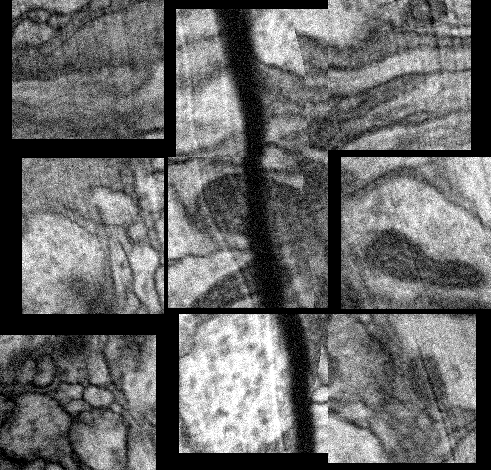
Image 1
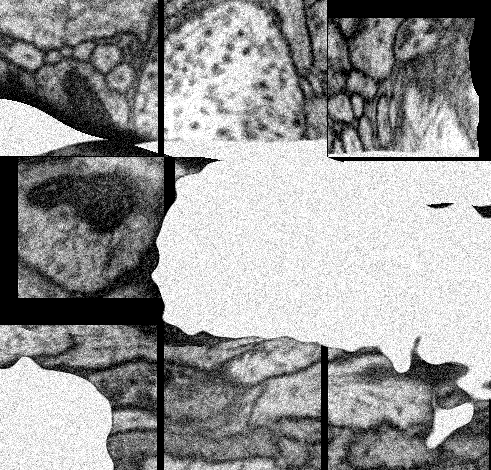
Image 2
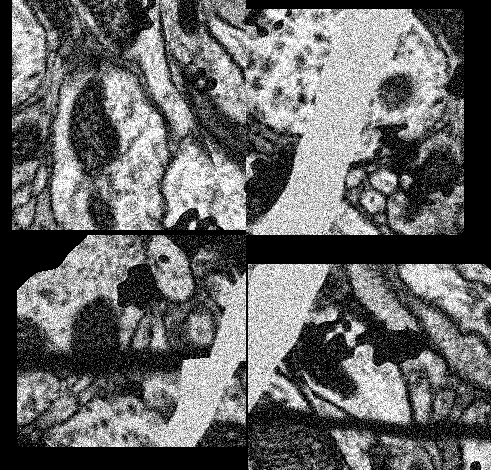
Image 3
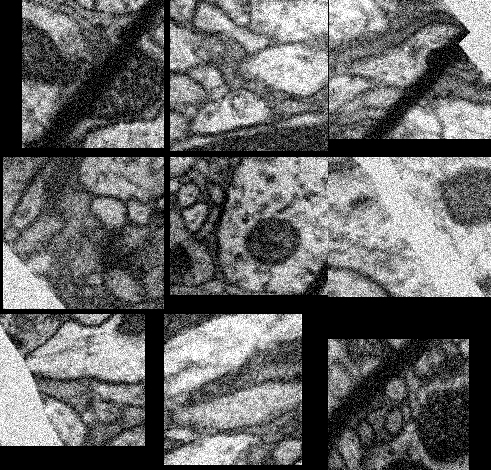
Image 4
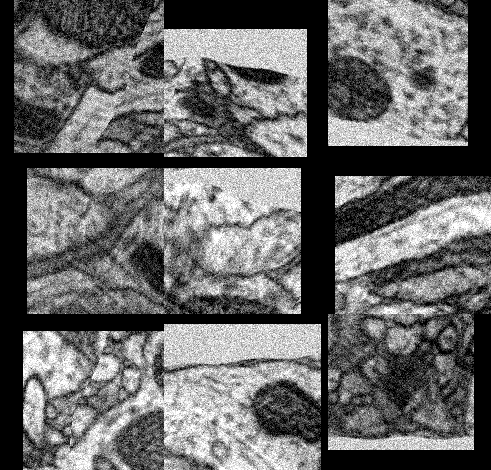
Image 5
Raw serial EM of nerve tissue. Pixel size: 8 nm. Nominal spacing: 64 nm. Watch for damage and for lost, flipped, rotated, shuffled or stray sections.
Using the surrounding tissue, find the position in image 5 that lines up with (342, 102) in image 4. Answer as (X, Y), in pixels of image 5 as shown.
(49, 298)

